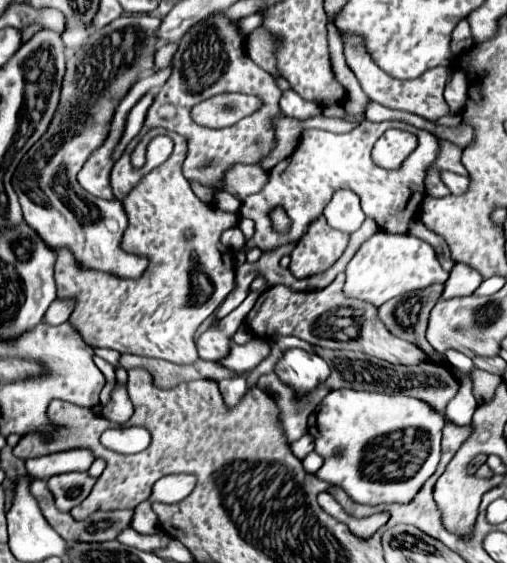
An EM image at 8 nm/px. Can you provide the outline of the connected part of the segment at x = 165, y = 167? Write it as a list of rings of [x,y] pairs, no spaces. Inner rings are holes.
[[[152,128],[142,136],[142,140],[132,150],[132,166],[142,168],[144,166],[144,150],[148,144],[148,138],[154,138],[156,134],[166,134],[174,140],[174,152],[170,158],[148,172],[124,198],[124,208],[128,212],[128,228],[124,232],[120,248],[124,252],[144,256],[148,258],[148,268],[140,278],[120,278],[102,270],[84,268],[76,262],[76,256],[64,246],[58,250],[58,262],[56,262],[56,288],[58,298],[76,298],[76,308],[70,316],[70,324],[78,328],[82,338],[92,348],[112,348],[120,354],[136,354],[146,358],[160,358],[168,360],[172,364],[192,364],[196,360],[194,356],[194,332],[196,328],[218,308],[218,304],[224,300],[224,294],[232,290],[234,276],[220,276],[234,270],[235,252],[220,242],[220,234],[226,228],[232,228],[238,224],[240,212],[224,212],[216,206],[208,206],[202,202],[190,188],[188,180],[182,174],[182,164],[186,158],[186,140],[182,136],[176,136],[176,132],[168,132],[164,128]],[[186,232],[192,232],[188,238]]]

